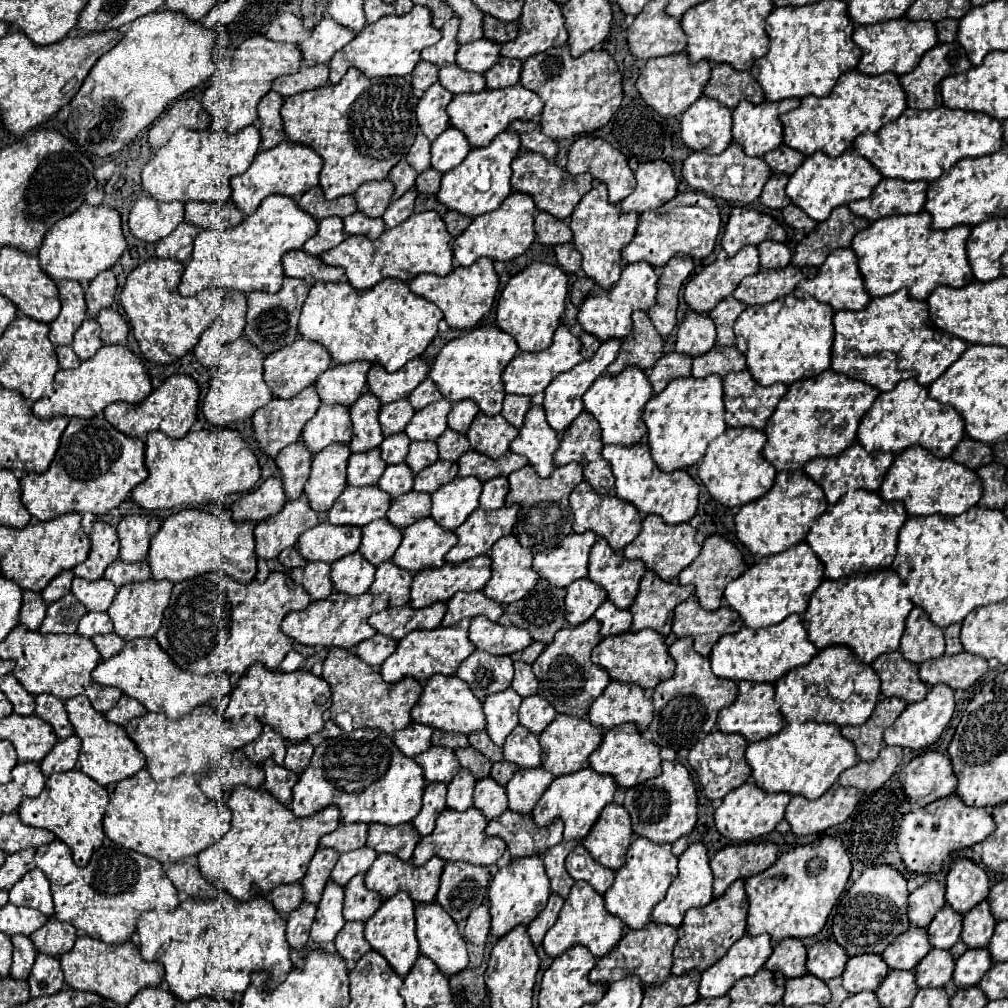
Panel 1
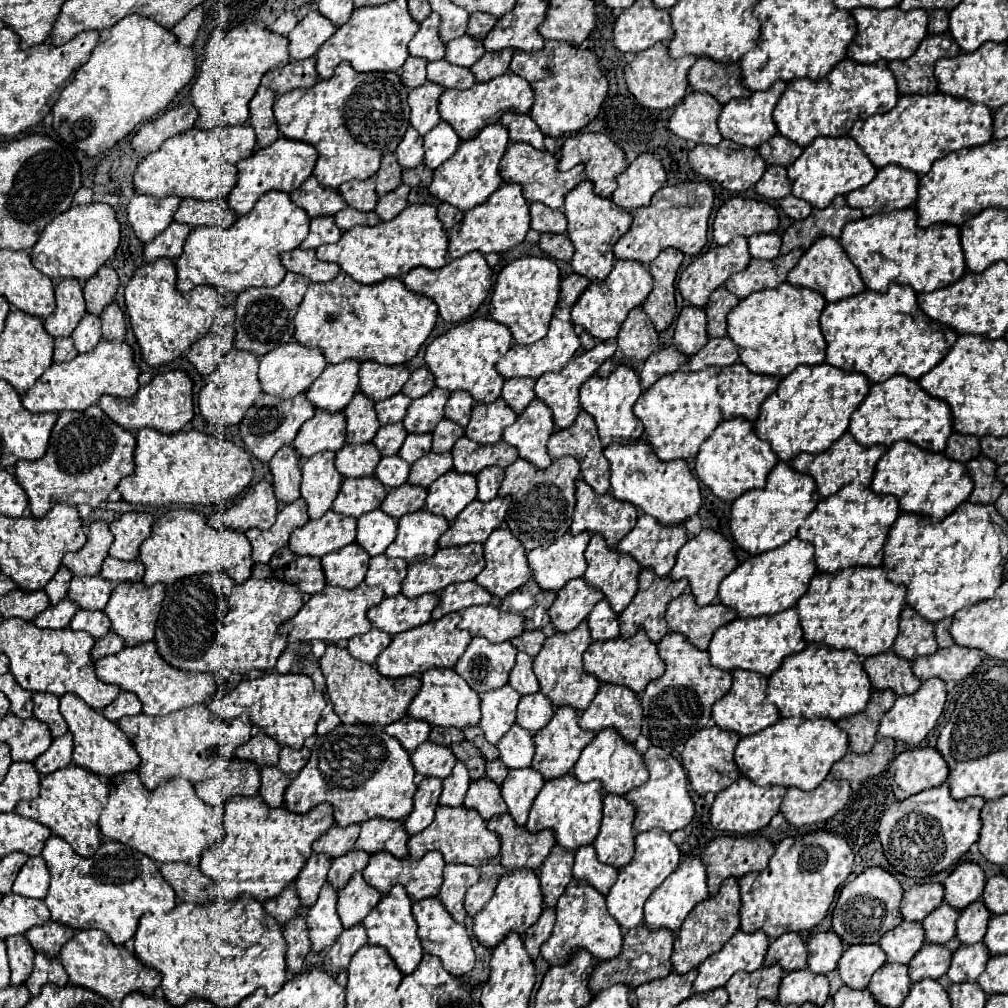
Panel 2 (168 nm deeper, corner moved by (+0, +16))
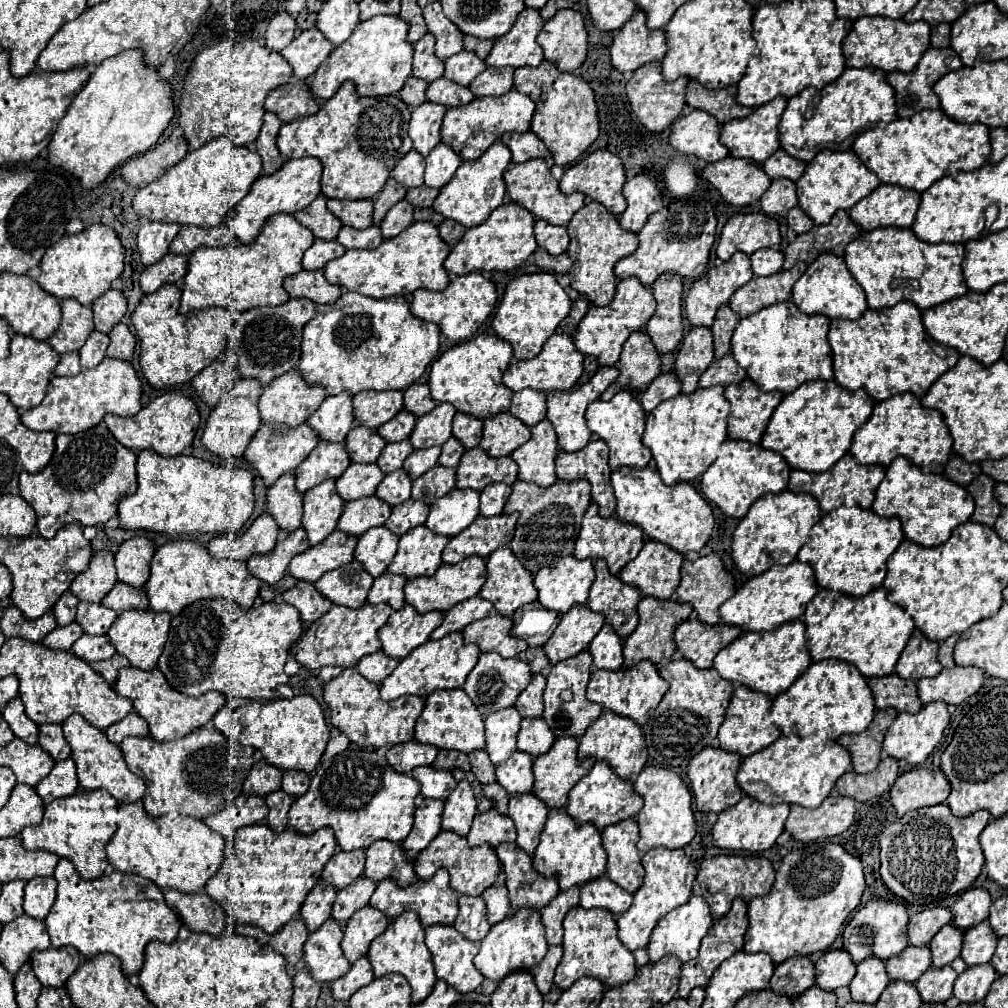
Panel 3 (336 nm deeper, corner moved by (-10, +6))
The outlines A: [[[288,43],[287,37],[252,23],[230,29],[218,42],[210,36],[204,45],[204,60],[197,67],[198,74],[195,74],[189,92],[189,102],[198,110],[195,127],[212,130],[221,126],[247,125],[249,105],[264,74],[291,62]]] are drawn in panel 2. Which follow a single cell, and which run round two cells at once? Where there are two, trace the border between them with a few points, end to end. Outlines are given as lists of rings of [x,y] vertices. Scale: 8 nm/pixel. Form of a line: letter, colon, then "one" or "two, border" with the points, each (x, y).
A: one

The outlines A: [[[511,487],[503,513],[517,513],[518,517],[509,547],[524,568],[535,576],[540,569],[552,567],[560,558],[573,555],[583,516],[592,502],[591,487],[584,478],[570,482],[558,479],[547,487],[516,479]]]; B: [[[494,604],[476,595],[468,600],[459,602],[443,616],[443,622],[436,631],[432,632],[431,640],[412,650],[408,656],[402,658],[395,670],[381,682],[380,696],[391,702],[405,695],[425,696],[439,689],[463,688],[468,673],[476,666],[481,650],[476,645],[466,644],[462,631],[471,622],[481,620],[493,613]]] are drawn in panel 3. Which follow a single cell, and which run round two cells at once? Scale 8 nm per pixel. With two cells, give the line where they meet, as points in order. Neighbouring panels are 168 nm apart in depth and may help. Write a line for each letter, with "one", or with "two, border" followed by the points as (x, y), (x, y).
A: one
B: two, border (461, 631), (452, 631), (437, 639), (431, 639)

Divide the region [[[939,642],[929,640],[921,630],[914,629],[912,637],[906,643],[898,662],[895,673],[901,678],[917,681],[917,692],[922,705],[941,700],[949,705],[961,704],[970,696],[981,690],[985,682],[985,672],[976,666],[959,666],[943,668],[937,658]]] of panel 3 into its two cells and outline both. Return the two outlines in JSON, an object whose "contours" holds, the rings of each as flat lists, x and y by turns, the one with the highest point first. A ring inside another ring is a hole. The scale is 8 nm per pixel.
{"contours":[[[914,629,896,663,895,673,914,681,938,675,943,669,937,658,938,650,939,642,929,640,921,630]],[[976,666,943,668,936,676,917,679,922,705,941,700,949,705,961,704,981,690,985,672]]]}

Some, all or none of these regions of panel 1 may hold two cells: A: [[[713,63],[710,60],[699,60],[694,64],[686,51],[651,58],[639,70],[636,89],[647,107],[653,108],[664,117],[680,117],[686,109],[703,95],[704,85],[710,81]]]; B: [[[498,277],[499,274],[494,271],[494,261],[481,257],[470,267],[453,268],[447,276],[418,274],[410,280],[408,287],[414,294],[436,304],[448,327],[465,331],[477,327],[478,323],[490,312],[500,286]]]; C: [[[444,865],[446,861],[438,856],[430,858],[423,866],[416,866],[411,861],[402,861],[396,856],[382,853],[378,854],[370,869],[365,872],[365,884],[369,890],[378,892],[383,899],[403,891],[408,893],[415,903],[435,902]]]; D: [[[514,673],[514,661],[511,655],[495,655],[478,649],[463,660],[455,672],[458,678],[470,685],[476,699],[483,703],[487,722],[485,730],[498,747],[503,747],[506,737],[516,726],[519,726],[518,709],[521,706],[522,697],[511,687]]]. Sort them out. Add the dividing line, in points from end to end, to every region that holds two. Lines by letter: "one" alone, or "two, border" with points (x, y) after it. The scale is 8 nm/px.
A: one
B: one
C: one
D: two, border (511, 687), (491, 693), (484, 702)

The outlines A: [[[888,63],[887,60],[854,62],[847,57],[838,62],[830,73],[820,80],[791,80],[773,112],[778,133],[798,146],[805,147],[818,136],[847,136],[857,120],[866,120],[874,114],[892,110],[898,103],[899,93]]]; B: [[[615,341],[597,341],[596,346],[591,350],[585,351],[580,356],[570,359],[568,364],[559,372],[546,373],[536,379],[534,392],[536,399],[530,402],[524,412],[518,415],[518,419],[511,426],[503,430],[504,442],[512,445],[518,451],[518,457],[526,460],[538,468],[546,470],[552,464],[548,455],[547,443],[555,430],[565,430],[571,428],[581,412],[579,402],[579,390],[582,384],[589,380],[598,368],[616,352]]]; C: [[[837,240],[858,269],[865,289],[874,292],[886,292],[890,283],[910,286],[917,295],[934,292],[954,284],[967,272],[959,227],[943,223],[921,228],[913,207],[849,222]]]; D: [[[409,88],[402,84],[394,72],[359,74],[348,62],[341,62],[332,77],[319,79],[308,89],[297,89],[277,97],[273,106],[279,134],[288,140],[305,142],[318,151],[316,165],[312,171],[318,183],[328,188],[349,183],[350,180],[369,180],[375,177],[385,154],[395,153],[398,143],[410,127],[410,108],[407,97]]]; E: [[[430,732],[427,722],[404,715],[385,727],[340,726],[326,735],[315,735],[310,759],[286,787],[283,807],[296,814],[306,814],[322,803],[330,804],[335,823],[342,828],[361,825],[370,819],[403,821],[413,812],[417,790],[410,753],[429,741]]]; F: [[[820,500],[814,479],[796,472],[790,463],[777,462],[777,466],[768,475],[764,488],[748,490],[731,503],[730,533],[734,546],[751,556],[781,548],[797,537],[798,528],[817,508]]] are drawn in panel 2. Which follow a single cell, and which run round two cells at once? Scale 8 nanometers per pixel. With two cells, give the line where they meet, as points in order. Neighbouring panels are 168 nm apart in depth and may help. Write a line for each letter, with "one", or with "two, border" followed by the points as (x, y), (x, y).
A: one
B: two, border (536, 399), (540, 400), (549, 409), (556, 429)
C: one
D: one
E: two, border (384, 727), (383, 729), (409, 753)
F: one

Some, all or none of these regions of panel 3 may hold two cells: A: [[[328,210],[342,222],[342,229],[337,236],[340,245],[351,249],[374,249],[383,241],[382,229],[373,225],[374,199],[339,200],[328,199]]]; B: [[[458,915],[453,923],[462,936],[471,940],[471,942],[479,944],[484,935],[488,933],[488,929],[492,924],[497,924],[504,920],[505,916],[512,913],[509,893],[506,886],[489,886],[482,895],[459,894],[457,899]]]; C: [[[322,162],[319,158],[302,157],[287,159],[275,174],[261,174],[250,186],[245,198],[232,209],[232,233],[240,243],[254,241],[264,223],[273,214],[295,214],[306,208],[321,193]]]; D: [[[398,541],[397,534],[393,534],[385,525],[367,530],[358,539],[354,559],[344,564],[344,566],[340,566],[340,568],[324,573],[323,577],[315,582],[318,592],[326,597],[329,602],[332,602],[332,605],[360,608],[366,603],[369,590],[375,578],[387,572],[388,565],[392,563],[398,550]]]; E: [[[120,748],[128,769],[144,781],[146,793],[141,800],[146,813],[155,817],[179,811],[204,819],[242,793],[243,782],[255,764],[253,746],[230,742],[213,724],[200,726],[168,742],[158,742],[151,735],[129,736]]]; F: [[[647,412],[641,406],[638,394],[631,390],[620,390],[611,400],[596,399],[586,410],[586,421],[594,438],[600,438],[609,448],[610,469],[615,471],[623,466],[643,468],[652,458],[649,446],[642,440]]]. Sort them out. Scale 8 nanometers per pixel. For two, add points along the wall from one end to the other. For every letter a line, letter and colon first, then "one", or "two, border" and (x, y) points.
A: two, border (343, 225), (351, 225), (358, 229), (373, 225)
B: two, border (482, 895), (485, 919), (491, 924)
C: one
D: two, border (354, 559), (357, 559), (374, 579)
E: one
F: one

